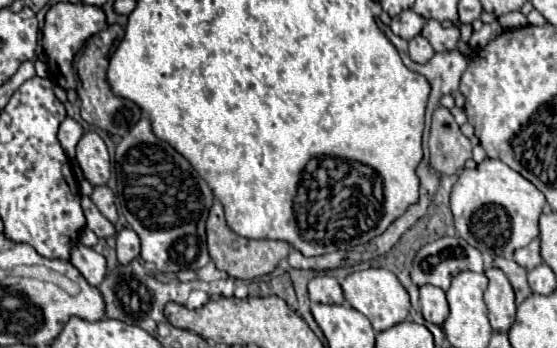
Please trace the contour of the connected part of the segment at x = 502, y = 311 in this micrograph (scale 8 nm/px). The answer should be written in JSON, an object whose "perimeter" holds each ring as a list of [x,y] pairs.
{"perimeter":[[[486,268],[486,278],[490,280],[484,302],[488,306],[488,318],[492,328],[498,330],[510,330],[514,318],[516,318],[516,302],[514,302],[514,290],[510,286],[510,280],[500,268]]]}

